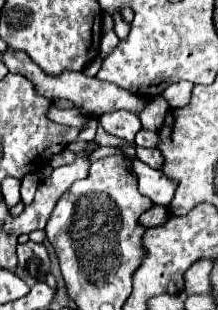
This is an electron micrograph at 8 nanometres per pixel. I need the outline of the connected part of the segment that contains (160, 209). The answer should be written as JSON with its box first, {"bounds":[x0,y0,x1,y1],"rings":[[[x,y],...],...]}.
{"bounds":[139,206,169,228],"rings":[[[153,206],[149,212],[145,212],[139,222],[145,228],[153,228],[153,226],[161,226],[165,224],[165,220],[169,218],[169,208],[167,206]]]}

